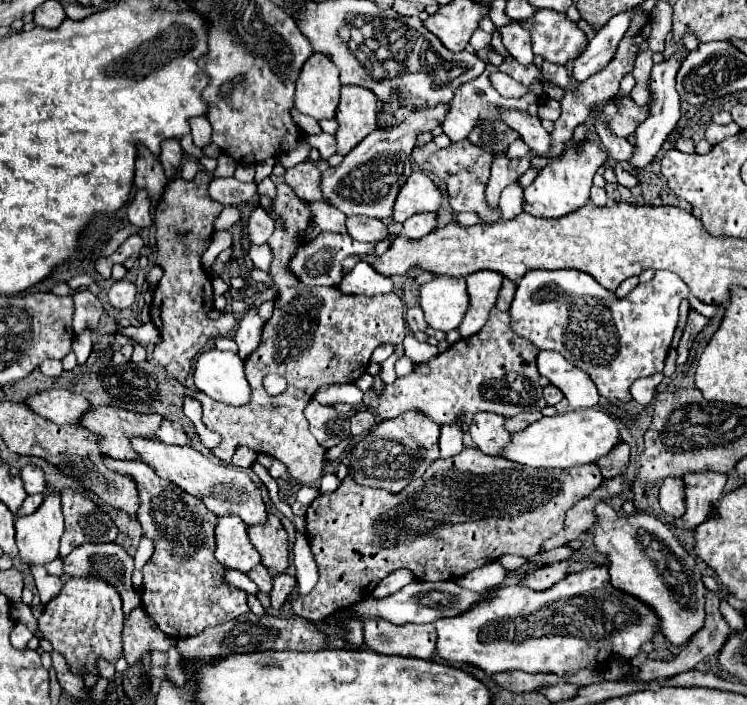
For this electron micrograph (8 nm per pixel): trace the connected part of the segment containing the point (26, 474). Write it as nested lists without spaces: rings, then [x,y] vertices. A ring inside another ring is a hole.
[[[25,466],[21,470],[21,480],[25,482],[25,490],[27,494],[39,494],[39,492],[45,492],[45,472],[39,468],[39,466]]]

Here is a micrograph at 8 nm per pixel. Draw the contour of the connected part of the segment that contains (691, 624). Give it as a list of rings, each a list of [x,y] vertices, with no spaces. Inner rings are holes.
[[[609,504],[595,508],[597,524],[593,530],[597,552],[609,556],[611,584],[643,598],[659,616],[659,628],[669,642],[681,646],[703,626],[705,620],[705,586],[695,558],[681,548],[669,526],[651,514],[621,516]]]

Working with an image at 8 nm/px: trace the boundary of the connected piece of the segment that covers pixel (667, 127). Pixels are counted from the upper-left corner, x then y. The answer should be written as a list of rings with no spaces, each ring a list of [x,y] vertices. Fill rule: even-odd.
[[[675,52],[663,64],[655,64],[653,70],[651,70],[651,94],[653,94],[653,100],[651,100],[651,106],[649,106],[647,120],[641,122],[639,128],[635,130],[637,146],[635,146],[633,158],[629,160],[633,166],[647,166],[657,156],[663,142],[667,140],[667,136],[673,132],[673,128],[677,126],[677,122],[681,118],[681,114],[679,114],[679,94],[675,90],[675,76],[677,76],[677,72],[681,68],[681,62],[683,62],[683,54]]]

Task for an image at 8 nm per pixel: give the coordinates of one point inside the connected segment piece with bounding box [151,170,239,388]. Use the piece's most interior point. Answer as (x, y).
(184, 217)

